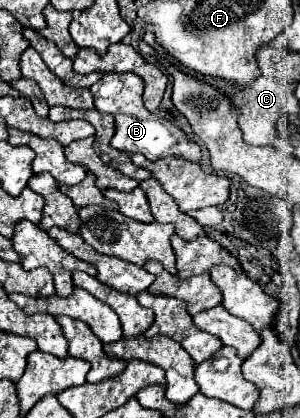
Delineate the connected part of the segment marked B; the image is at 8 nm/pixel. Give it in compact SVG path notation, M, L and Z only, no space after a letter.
M104 74L98 84L90 88L94 96L94 104L100 112L114 116L114 136L112 136L112 148L122 152L140 152L148 160L158 160L166 156L178 156L186 158L190 162L200 162L200 146L190 140L178 126L174 126L170 120L164 120L152 112L148 112L142 104L142 92L144 82L136 74Z

